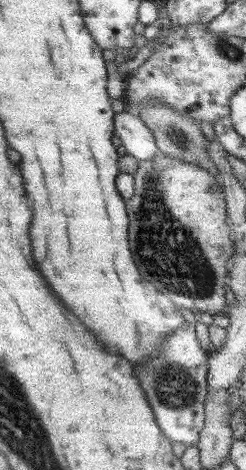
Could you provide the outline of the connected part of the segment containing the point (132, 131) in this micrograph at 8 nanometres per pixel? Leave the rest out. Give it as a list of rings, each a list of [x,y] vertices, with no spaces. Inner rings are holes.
[[[123,110],[115,114],[114,126],[115,134],[121,139],[127,154],[135,156],[139,161],[151,159],[156,153],[161,152],[154,133],[140,115]]]

